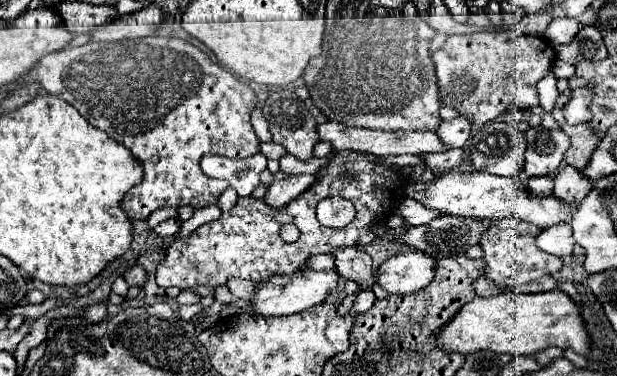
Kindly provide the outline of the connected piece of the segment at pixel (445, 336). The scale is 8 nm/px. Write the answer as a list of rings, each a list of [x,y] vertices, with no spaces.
[[[563,291],[547,293],[499,293],[493,297],[475,297],[465,303],[457,315],[443,325],[443,331],[435,333],[437,345],[445,353],[473,353],[493,351],[511,355],[533,355],[547,345],[561,349],[571,347],[575,353],[585,355],[589,351],[589,337],[583,327],[577,305]]]

